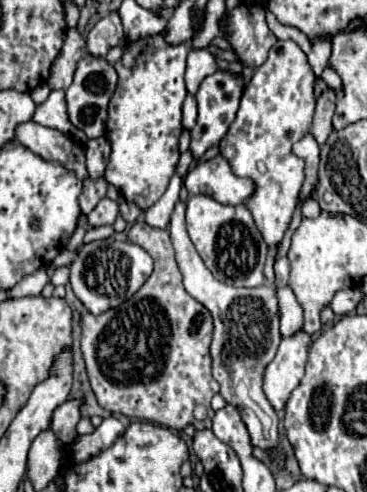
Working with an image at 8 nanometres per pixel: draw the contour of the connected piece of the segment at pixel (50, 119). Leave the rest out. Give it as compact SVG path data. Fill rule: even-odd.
M51 90L49 98L37 106L35 122L61 130L63 134L69 134L76 142L85 144L88 141L86 134L77 128L73 128L73 124L67 120L67 106L65 106L65 92L63 90Z

